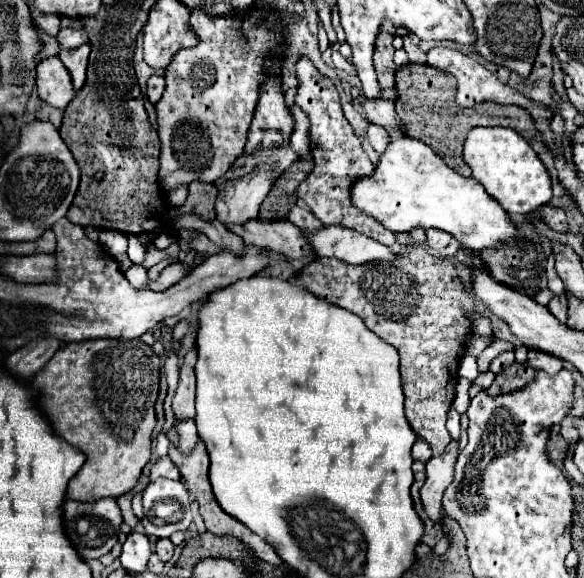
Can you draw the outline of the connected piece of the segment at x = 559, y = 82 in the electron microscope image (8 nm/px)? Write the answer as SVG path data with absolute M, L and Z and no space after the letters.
M552 53L552 57L553 57L553 73L554 73L553 83L560 97L566 100L568 99L568 96L567 96L567 89L565 88L563 83L564 73L561 70L560 61L557 58L557 56L554 53Z

